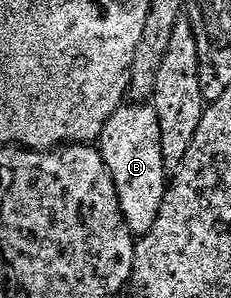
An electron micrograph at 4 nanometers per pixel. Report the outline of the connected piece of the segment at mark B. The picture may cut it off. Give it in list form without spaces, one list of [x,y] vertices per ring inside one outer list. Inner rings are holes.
[[[123,103],[108,115],[96,148],[112,175],[124,223],[135,235],[147,233],[156,223],[160,203],[166,194],[168,170],[160,155],[160,123],[150,103]]]

